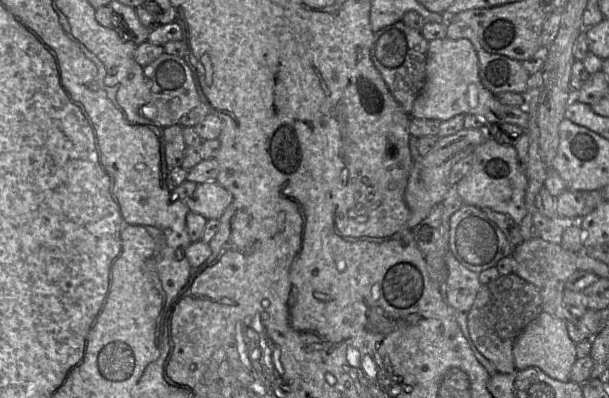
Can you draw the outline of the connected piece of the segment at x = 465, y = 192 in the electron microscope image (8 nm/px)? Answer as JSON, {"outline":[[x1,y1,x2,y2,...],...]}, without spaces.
{"outline":[[491,137,474,150,474,163,469,173,456,185,464,204,478,208,489,208,509,215,517,224,527,214,526,190,528,180,524,165,512,145,502,145]]}

